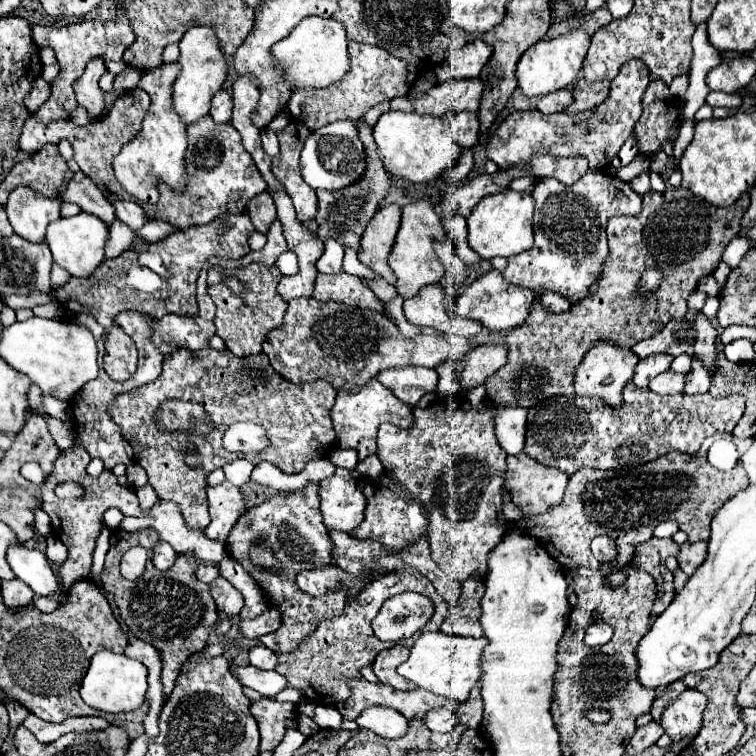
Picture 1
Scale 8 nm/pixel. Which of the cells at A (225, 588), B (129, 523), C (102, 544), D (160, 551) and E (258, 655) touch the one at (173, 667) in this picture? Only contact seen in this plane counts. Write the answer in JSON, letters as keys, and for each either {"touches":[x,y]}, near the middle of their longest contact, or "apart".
{"A":{"touches":[214,600]},"B":{"touches":[134,530]},"C":{"touches":[106,552]},"D":{"touches":[166,568]},"E":"apart"}

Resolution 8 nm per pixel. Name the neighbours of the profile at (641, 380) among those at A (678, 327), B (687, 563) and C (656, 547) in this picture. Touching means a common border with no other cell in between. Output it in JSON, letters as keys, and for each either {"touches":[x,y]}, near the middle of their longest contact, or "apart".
{"A":{"touches":[658,352]},"B":"apart","C":"apart"}

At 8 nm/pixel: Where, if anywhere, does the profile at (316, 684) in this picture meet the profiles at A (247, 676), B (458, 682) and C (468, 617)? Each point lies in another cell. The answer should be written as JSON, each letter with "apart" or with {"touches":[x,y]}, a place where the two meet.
{"A":{"touches":[283,676]},"B":{"touches":[431,631]},"C":{"touches":[443,619]}}

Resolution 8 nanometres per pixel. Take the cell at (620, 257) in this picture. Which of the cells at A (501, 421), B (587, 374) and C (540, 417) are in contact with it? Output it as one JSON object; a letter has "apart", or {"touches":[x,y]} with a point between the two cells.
{"A":{"touches":[513,404]},"B":{"touches":[587,353]},"C":{"touches":[550,398]}}

